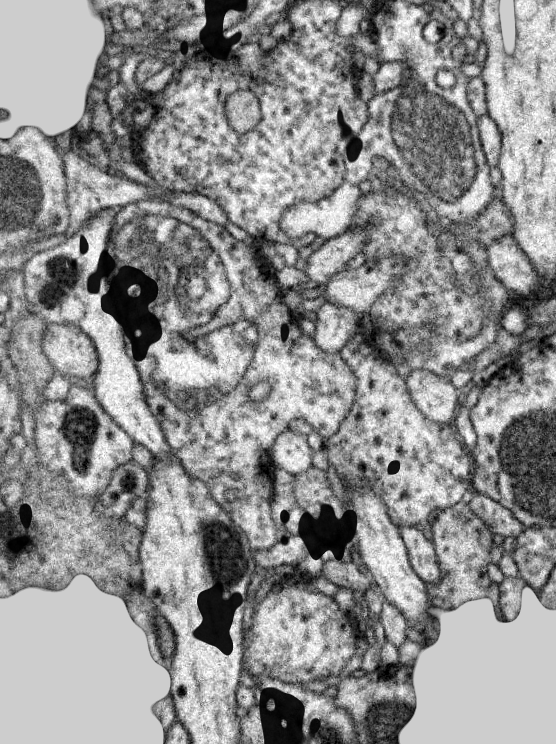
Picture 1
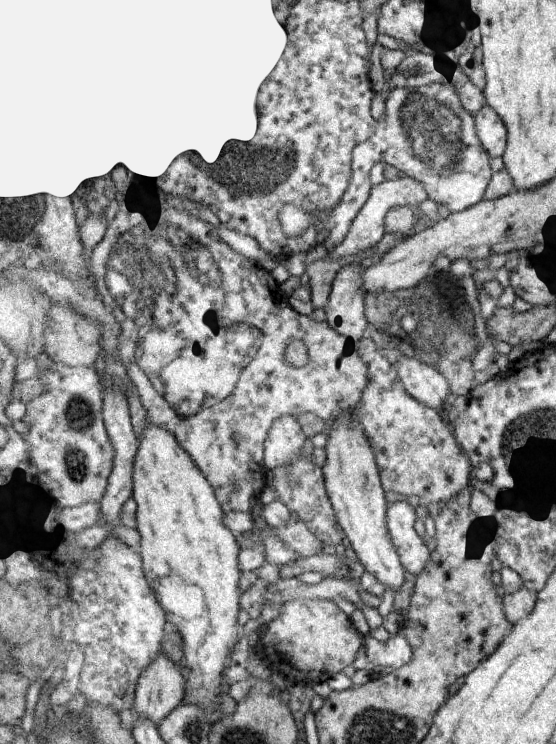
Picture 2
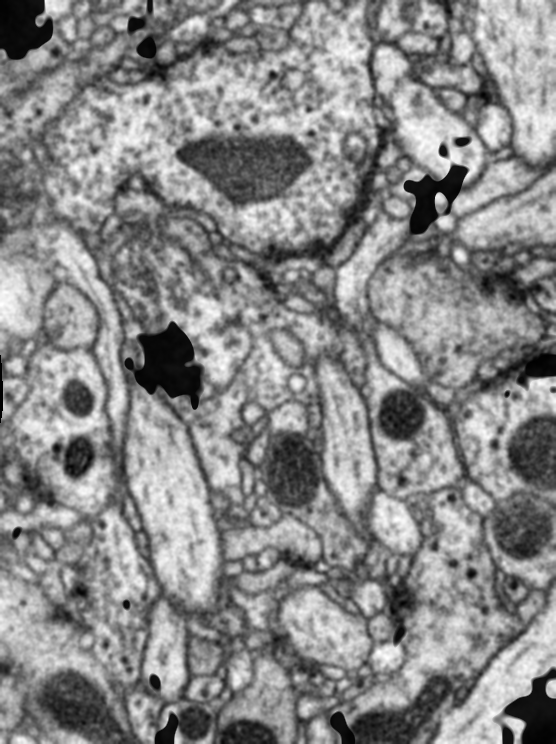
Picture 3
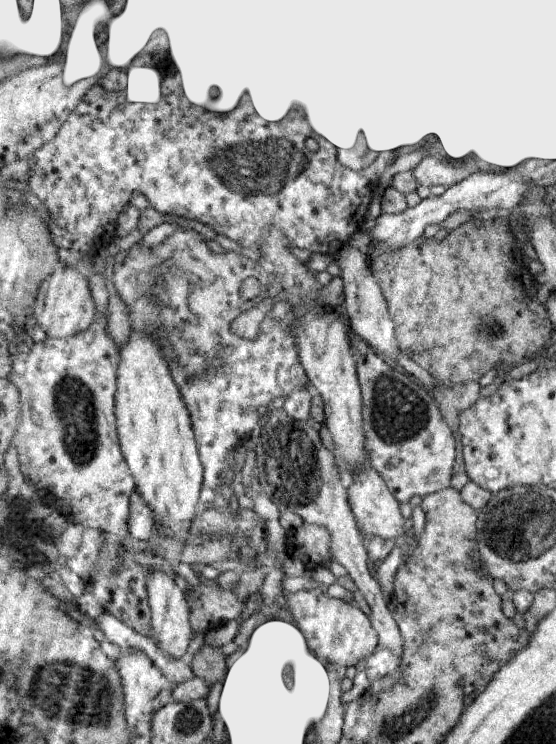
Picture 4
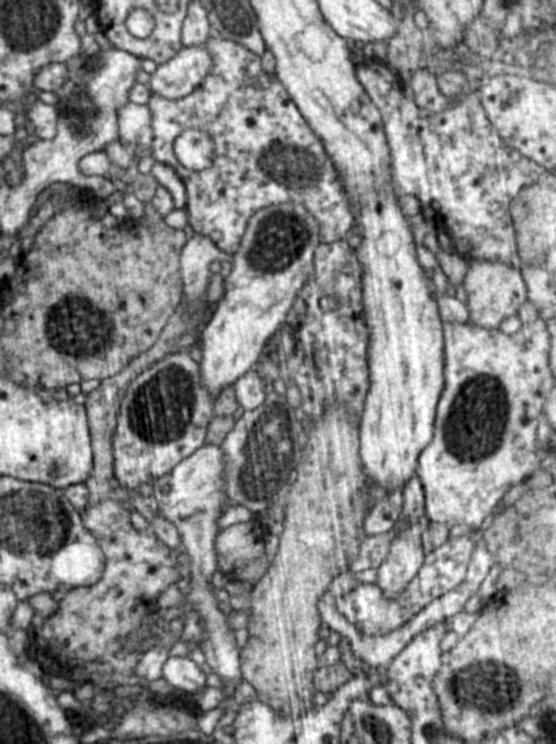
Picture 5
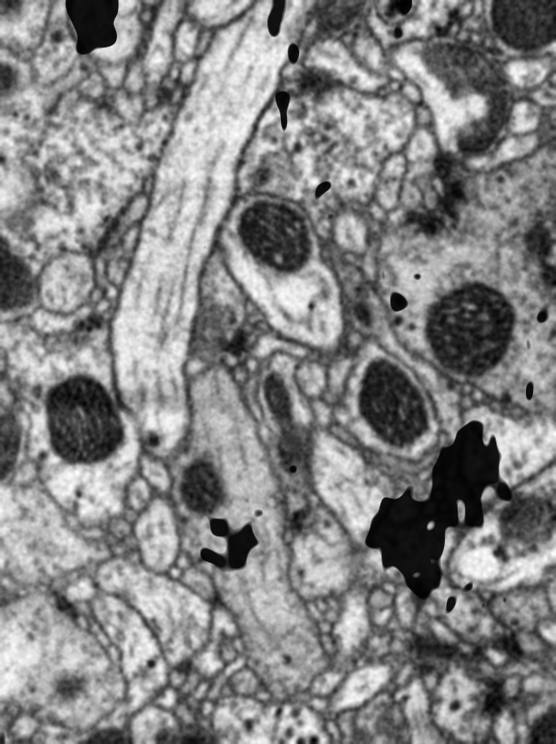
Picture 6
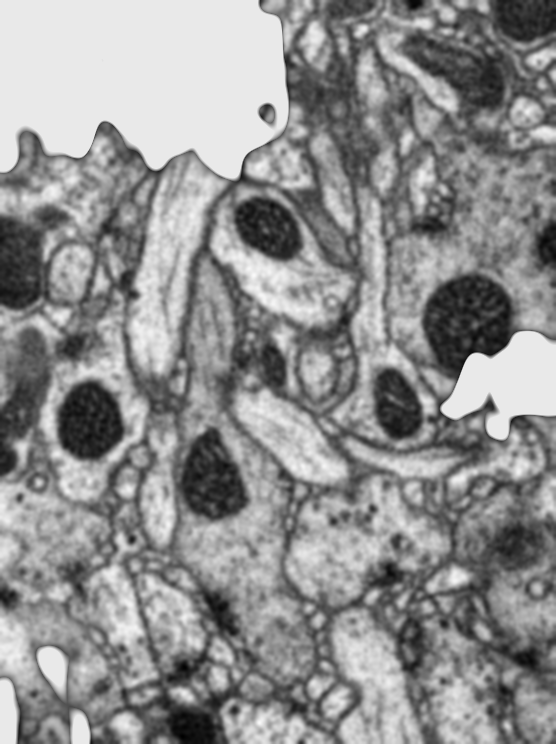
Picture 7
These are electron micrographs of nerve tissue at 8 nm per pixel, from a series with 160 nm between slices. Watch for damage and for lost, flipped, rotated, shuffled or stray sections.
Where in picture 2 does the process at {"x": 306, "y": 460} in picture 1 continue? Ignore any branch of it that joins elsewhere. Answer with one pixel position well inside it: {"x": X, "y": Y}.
{"x": 287, "y": 439}

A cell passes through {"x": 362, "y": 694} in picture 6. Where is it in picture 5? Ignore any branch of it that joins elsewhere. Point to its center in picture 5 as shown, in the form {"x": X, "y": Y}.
{"x": 179, "y": 673}

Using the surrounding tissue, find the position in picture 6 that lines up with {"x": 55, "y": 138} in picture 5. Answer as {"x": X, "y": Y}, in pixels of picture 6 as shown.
{"x": 500, "y": 138}

